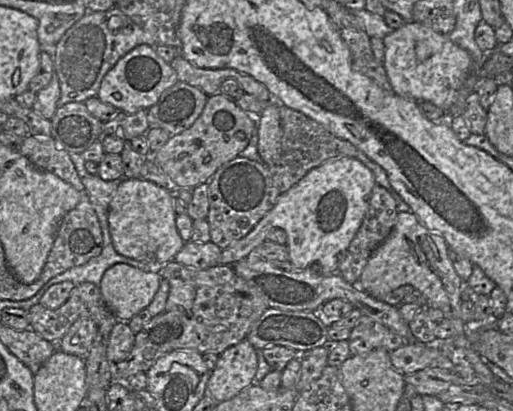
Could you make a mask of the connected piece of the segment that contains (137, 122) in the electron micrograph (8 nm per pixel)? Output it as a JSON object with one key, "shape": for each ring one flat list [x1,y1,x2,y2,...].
{"shape":[[146,109,135,113,118,111,112,119,103,122,103,135,116,135,130,142,134,137,146,134,150,128,147,112]]}

